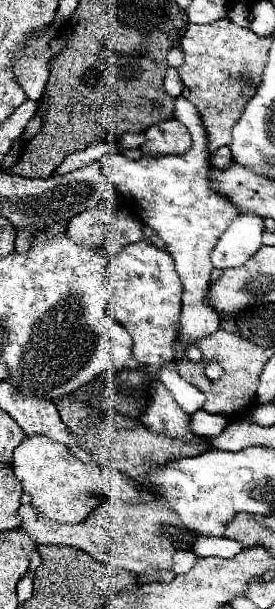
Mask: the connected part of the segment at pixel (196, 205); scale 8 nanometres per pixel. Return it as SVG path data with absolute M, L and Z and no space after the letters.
M184 96L176 98L174 118L186 124L192 132L192 148L182 156L160 156L160 158L138 158L132 160L120 152L106 154L102 160L102 174L126 200L130 214L140 218L142 224L150 226L156 236L166 244L166 250L176 260L176 270L183 284L182 314L180 326L174 340L176 358L184 356L184 348L202 336L214 334L220 326L216 312L204 300L206 288L210 282L210 254L220 238L220 234L230 226L230 220L236 216L234 204L218 194L210 184L210 152L208 152L208 134L204 122Z

